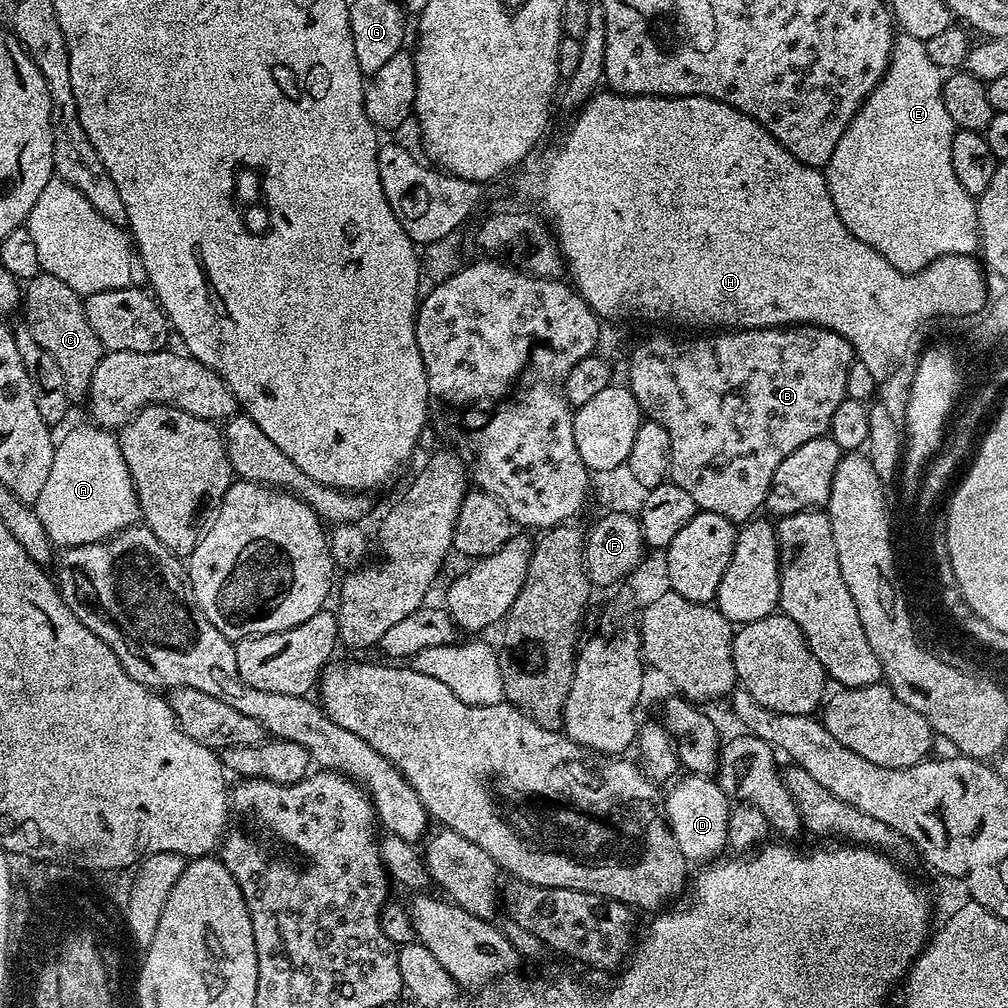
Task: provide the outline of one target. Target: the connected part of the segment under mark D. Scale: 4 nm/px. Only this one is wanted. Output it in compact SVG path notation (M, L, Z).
M684 774L672 786L673 788L663 797L662 807L664 815L668 817L668 823L672 825L678 850L682 850L684 859L689 862L715 861L723 853L720 851L728 848L729 793L724 792L711 776Z

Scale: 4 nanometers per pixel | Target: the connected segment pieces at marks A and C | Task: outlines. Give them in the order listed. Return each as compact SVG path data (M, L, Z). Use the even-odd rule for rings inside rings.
M99 426L87 427L72 428L61 440L59 437L54 454L54 466L50 466L46 486L42 494L38 494L34 505L38 518L42 518L42 526L46 526L46 534L53 545L64 548L107 540L116 533L123 532L125 528L133 527L137 523L140 510L140 504L136 501L136 487L130 478L126 458L122 458L119 439L111 431Z
M41 274L27 281L22 292L22 312L23 308L22 320L28 325L30 334L34 334L34 342L38 342L42 350L47 350L52 355L66 377L69 401L83 401L90 390L94 370L106 351L86 318L83 299L74 290L70 290L66 282Z

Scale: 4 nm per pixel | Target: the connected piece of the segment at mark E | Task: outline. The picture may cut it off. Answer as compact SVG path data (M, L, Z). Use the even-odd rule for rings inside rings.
M900 32L892 41L892 61L884 76L880 79L880 85L864 99L864 105L856 112L856 117L850 122L848 129L838 138L838 146L834 146L834 154L830 154L830 162L826 165L828 189L830 198L834 202L834 210L838 210L838 218L866 246L878 250L890 266L894 266L899 272L921 272L931 260L939 256L971 256L980 248L980 227L976 217L977 201L966 190L962 190L962 182L958 182L958 174L954 174L954 162L950 162L950 146L957 134L956 123L946 111L942 90L944 89L945 73L934 62L930 62L930 56L926 54L926 46L923 40L911 37L910 34Z

